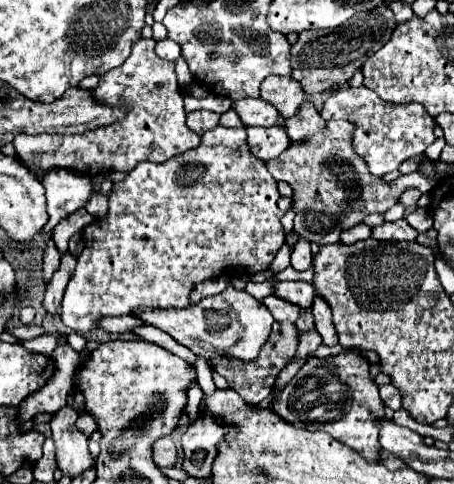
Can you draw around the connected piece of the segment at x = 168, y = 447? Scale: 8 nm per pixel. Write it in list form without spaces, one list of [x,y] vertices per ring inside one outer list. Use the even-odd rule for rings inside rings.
[[[164,437],[160,441],[154,443],[154,463],[158,467],[176,467],[178,455],[176,455],[176,445],[172,441],[172,437]]]

